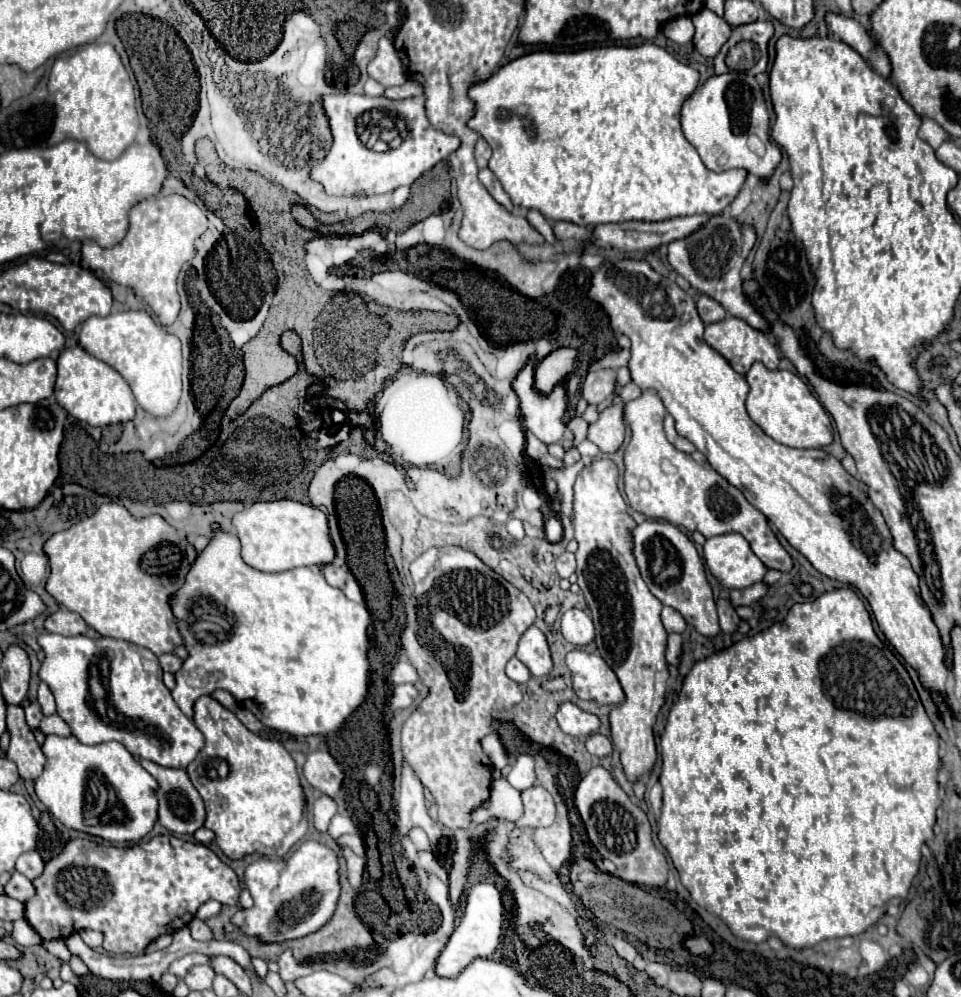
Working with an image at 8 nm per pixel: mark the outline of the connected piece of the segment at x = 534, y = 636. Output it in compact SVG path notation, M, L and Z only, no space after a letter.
M530 626L524 632L524 636L520 638L516 658L522 660L528 666L528 670L532 672L532 676L536 676L536 678L548 676L550 670L552 670L548 642L546 642L544 634L536 626Z

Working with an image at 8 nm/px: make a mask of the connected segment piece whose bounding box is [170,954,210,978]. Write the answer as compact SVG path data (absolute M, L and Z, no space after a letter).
M188 954L188 956L172 962L170 974L178 976L178 978L184 978L184 974L186 974L194 964L210 964L210 956L206 956L206 954Z

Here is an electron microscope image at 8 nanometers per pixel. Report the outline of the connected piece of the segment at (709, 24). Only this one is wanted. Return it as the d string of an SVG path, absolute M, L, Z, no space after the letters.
M702 8L700 12L696 12L692 16L692 22L696 28L694 38L692 38L696 50L702 56L714 58L718 54L720 46L730 38L730 32L732 32L730 24L722 16L714 14L708 8Z

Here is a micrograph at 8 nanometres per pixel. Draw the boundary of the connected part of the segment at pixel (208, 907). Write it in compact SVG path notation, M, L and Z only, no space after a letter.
M208 900L208 902L204 902L204 904L198 908L196 916L198 916L200 920L206 920L206 918L210 918L210 916L216 916L216 914L220 912L220 908L222 908L220 902L216 902L216 900Z

